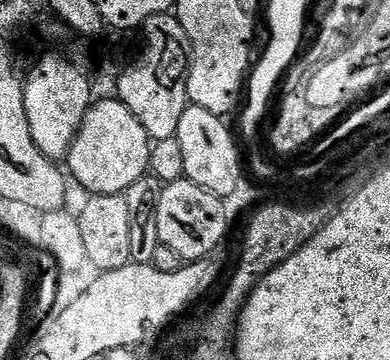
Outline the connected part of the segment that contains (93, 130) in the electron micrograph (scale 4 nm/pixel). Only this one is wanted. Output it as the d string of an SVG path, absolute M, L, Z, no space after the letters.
M119 98L97 99L88 109L86 118L74 138L72 148L66 157L67 171L72 171L71 179L85 188L85 193L93 196L114 194L119 196L128 191L138 178L149 175L148 163L153 141L148 139L142 122L130 114L130 110Z

